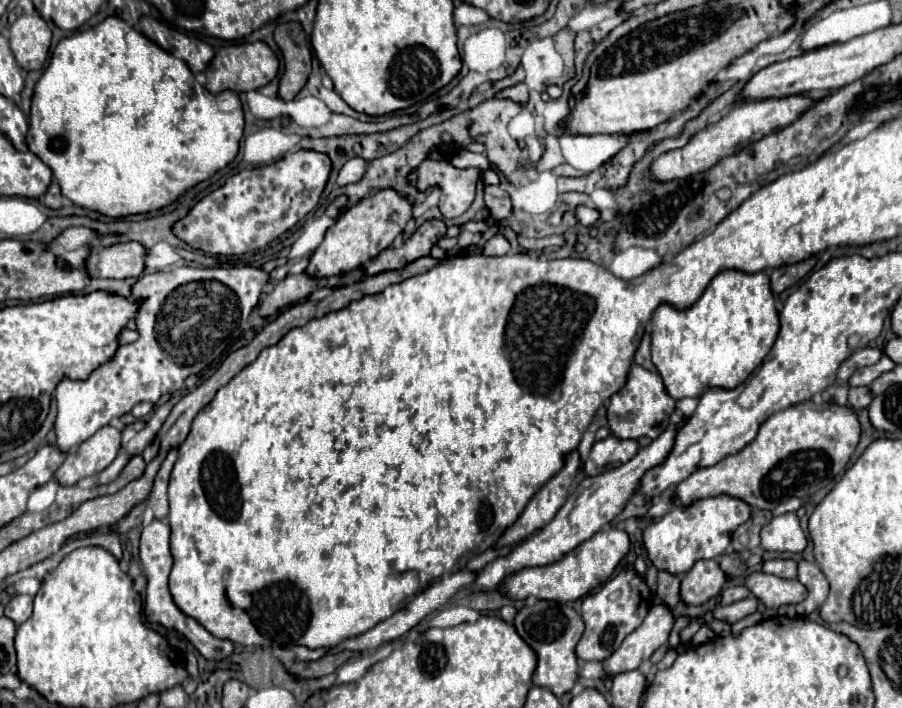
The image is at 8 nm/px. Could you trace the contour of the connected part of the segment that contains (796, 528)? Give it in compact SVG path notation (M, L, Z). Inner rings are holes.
M794 512L772 518L772 522L762 528L760 536L762 536L760 546L764 550L802 554L808 546L808 538L800 528L800 520Z

